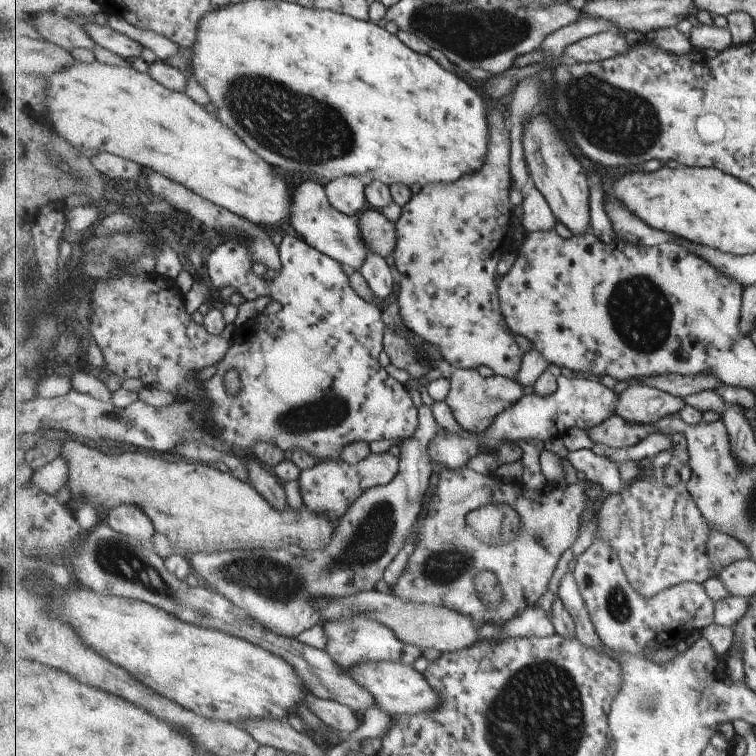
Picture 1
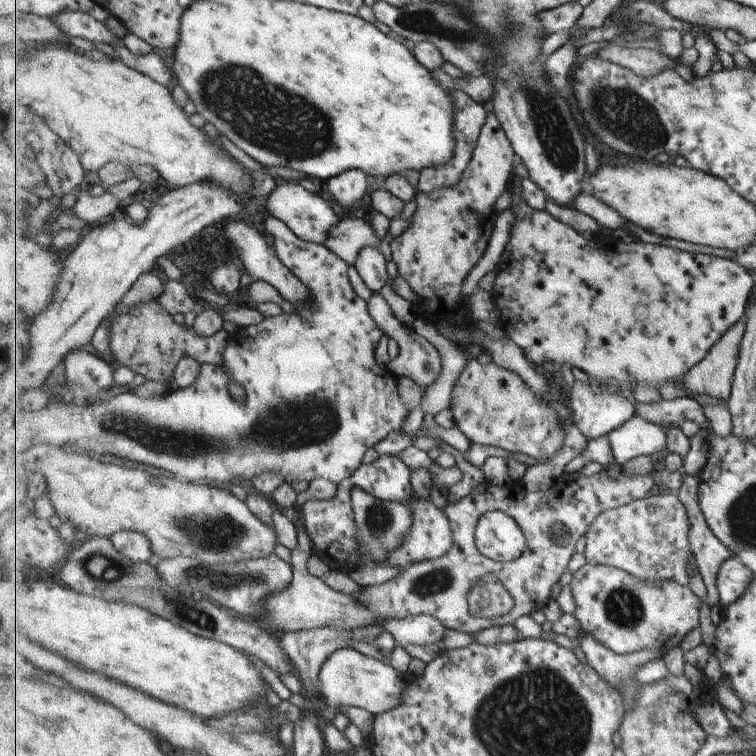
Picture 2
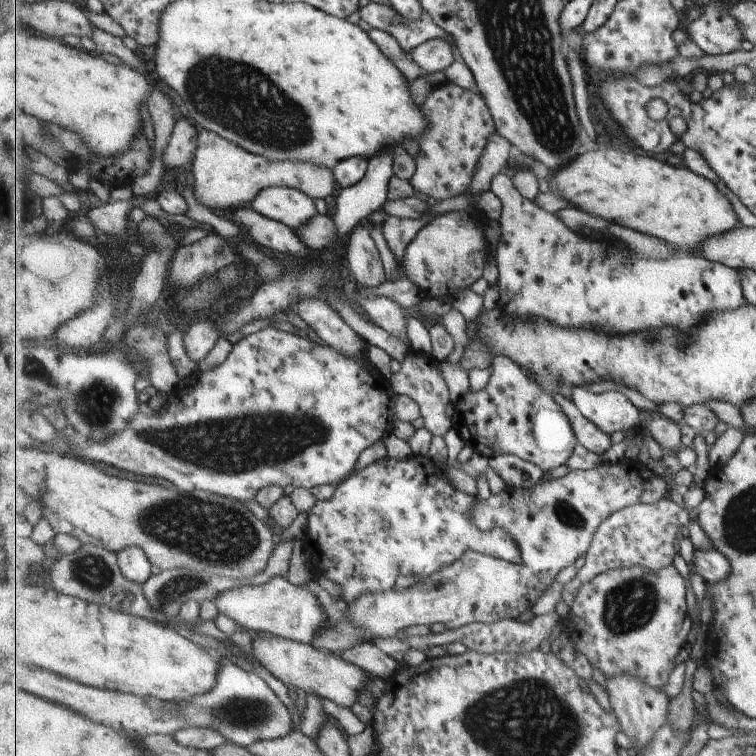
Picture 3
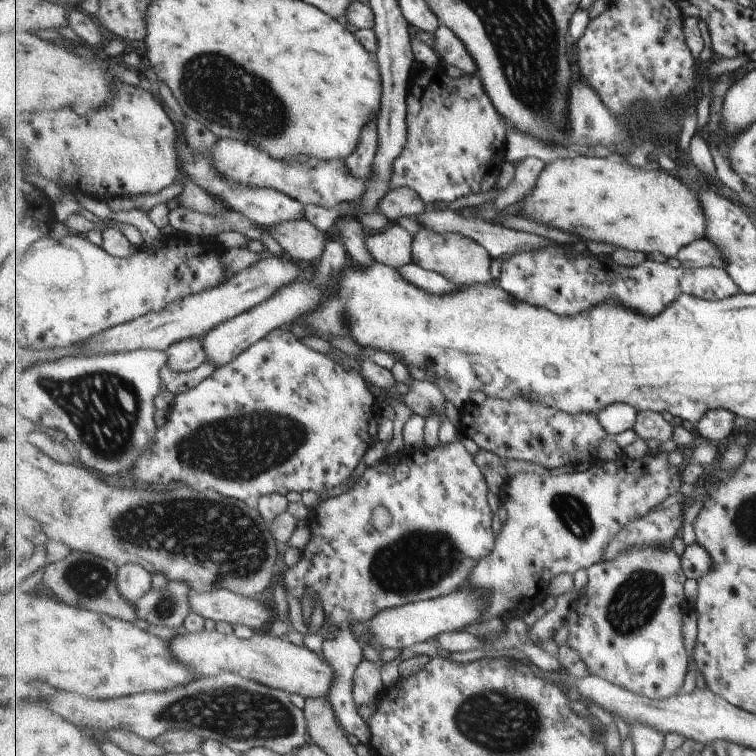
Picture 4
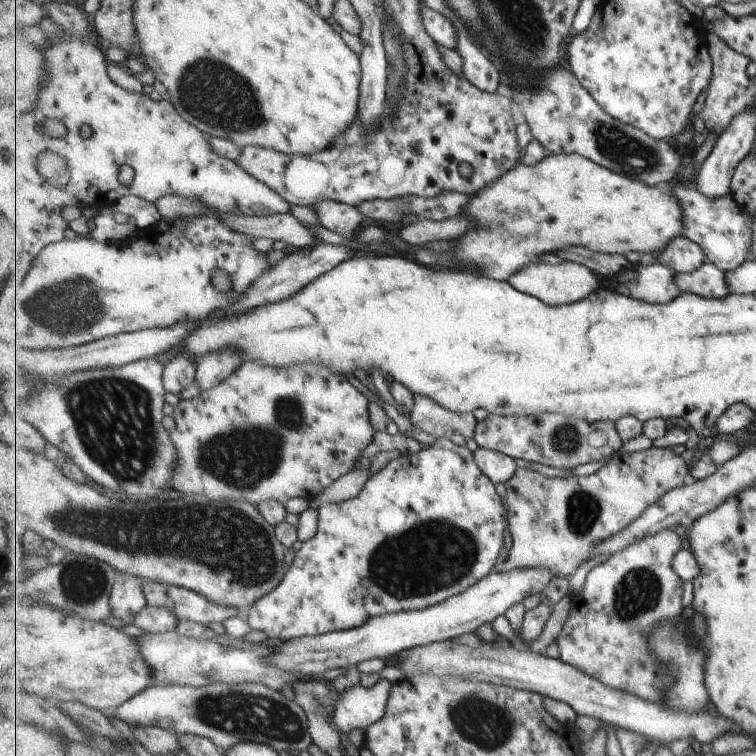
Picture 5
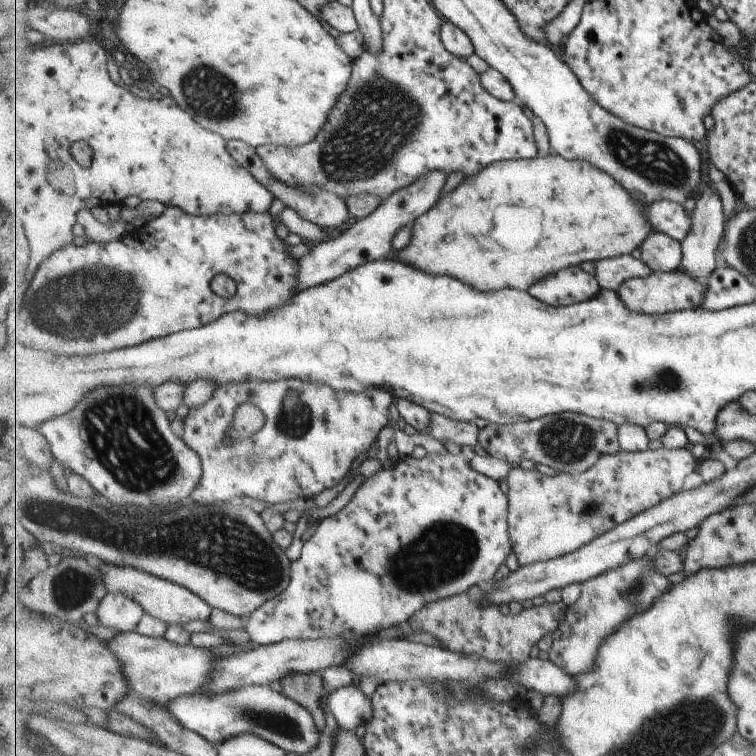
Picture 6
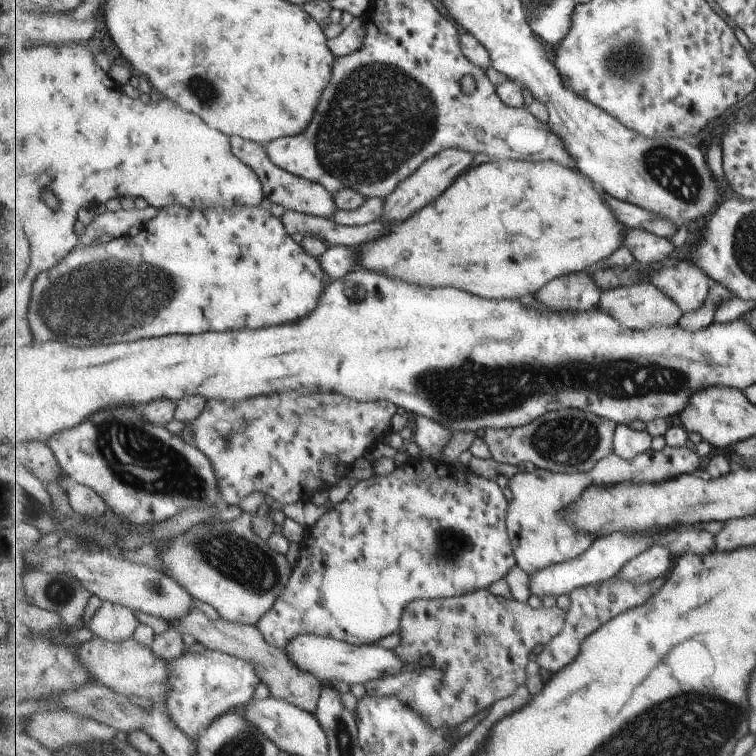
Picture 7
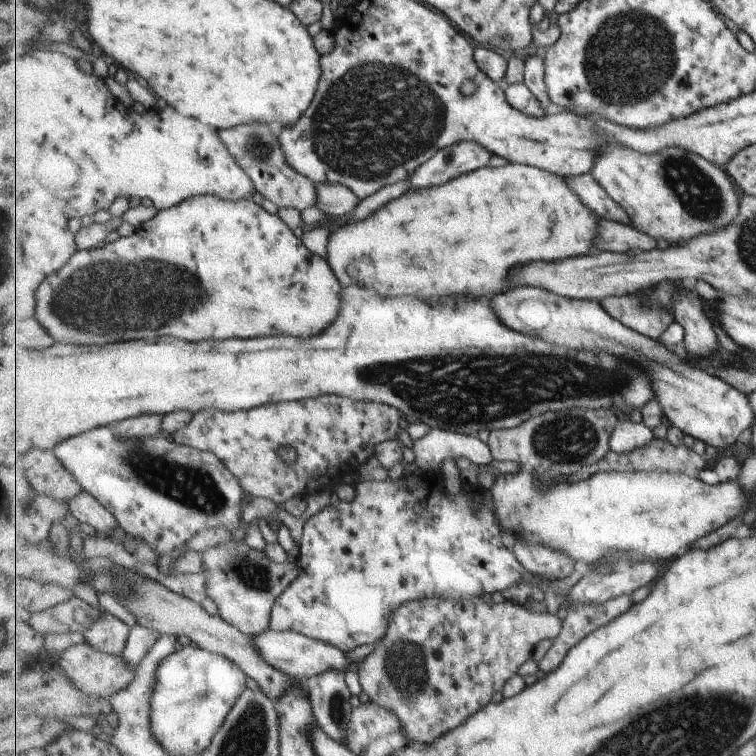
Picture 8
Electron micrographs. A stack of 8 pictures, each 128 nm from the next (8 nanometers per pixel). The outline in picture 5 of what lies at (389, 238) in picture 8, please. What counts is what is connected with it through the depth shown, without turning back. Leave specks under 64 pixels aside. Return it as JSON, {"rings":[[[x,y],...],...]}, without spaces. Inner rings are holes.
{"rings":[[[555,153],[549,154],[539,164],[533,166],[520,162],[515,165],[511,171],[507,172],[505,176],[501,177],[499,181],[493,181],[492,185],[481,189],[479,193],[475,193],[470,200],[470,203],[464,208],[467,218],[473,220],[473,230],[466,232],[459,238],[456,238],[452,242],[452,246],[456,249],[452,250],[452,254],[461,261],[478,267],[483,272],[480,272],[481,277],[497,278],[499,281],[509,281],[510,278],[517,274],[523,267],[535,263],[543,263],[543,256],[545,254],[559,253],[561,250],[567,250],[577,246],[583,246],[596,253],[603,253],[606,255],[614,254],[627,254],[627,252],[639,252],[643,253],[655,253],[656,251],[662,251],[666,249],[667,245],[671,245],[671,242],[675,241],[677,237],[682,236],[685,226],[685,218],[683,207],[676,201],[676,198],[667,192],[663,192],[661,188],[653,188],[653,186],[647,186],[643,180],[631,178],[627,175],[627,178],[623,174],[617,174],[617,171],[612,171],[609,168],[605,168],[603,165],[596,163],[594,160],[585,158],[583,155],[577,153],[572,155],[556,155]]]}

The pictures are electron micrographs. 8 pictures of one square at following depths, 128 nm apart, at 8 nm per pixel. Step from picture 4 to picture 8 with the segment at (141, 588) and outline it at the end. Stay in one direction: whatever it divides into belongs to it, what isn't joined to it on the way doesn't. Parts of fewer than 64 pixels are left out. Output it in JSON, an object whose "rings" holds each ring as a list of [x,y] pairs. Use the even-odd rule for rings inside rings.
{"rings":[[[105,611],[101,620],[89,627],[83,637],[89,646],[117,656],[125,650],[130,630],[125,622]]]}

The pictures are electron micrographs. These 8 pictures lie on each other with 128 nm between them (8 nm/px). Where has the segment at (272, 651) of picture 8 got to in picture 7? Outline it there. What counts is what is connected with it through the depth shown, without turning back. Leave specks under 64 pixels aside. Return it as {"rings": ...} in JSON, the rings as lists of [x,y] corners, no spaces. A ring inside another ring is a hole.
{"rings":[[[306,634],[292,638],[284,651],[295,666],[302,671],[313,673],[313,676],[323,682],[341,680],[351,685],[365,686],[369,681],[377,680],[386,674],[396,675],[407,665],[393,649],[385,650],[385,648],[373,645],[352,645],[345,641],[319,635]]]}

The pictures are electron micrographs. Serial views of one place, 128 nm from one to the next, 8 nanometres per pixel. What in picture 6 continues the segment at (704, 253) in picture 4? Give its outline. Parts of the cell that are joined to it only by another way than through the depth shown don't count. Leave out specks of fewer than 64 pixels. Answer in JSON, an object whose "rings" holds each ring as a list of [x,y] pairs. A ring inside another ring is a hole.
{"rings":[[[657,231],[640,246],[641,260],[655,272],[678,270],[684,260],[682,242]]]}

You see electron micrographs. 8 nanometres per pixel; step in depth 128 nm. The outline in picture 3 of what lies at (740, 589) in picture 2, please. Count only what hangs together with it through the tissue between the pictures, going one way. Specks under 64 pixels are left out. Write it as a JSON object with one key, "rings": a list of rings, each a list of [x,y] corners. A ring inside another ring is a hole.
{"rings":[[[715,548],[694,551],[692,570],[701,575],[707,584],[716,583],[729,576],[732,571],[729,559]]]}

